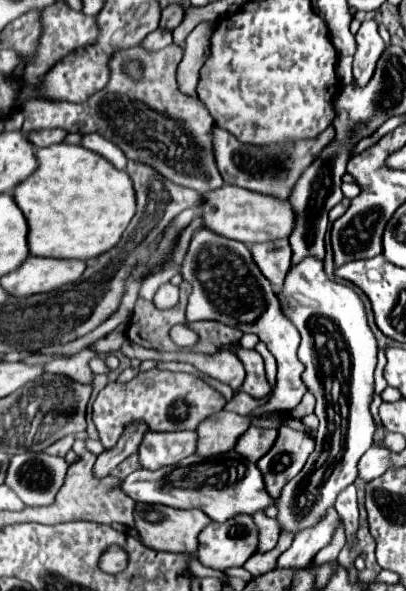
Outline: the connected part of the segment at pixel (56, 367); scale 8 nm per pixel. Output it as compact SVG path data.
M82 350L74 356L68 356L68 358L56 358L56 360L50 360L44 364L44 370L46 372L52 372L52 374L66 374L66 376L72 376L72 380L78 380L78 382L84 382L84 384L90 384L94 374L88 366L88 362L96 356L96 352L92 350Z

